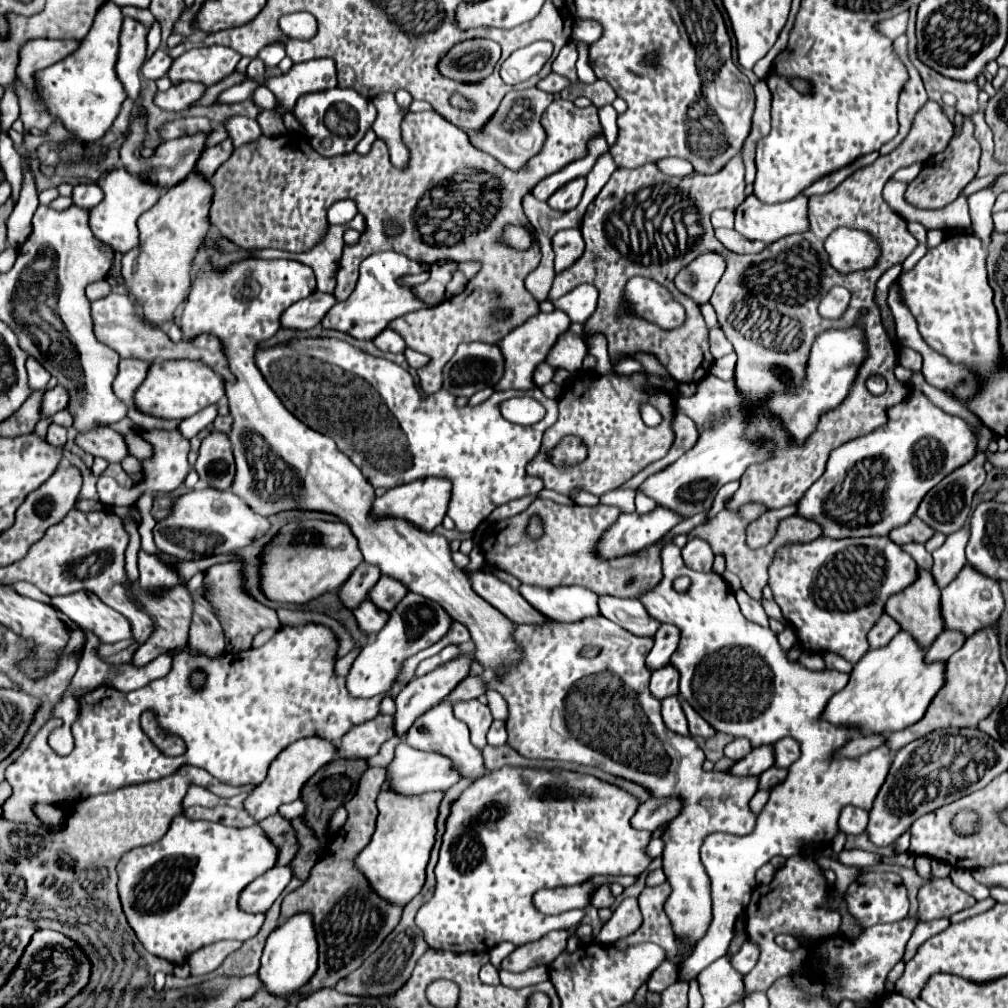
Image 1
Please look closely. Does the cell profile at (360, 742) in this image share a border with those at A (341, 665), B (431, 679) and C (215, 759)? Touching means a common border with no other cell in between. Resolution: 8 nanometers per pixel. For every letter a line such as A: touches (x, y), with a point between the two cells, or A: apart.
A: apart
B: touches (392, 724)
C: touches (355, 725)

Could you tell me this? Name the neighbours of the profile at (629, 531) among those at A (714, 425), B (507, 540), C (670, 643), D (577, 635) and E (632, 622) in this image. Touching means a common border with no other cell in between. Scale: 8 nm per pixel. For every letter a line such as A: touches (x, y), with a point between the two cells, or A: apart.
A: touches (669, 511)
B: touches (622, 556)
C: apart
D: apart
E: apart

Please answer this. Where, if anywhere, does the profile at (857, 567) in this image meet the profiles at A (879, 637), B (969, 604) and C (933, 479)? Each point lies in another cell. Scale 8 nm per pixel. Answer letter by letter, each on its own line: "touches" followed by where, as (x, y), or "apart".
A: touches (870, 629)
B: apart
C: touches (854, 537)

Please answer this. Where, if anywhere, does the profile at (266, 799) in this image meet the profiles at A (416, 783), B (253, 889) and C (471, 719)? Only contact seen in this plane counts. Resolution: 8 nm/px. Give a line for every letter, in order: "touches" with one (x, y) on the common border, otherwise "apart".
A: apart
B: apart
C: apart

